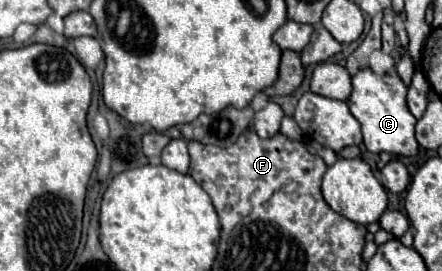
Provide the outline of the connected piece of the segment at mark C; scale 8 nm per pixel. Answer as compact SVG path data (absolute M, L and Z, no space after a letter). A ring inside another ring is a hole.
M370 68L358 70L356 76L352 76L352 94L348 98L348 108L352 116L360 122L362 134L364 134L364 146L370 152L390 152L398 156L416 156L418 152L418 142L414 138L414 124L416 118L410 114L406 106L406 86L396 74L376 74Z

